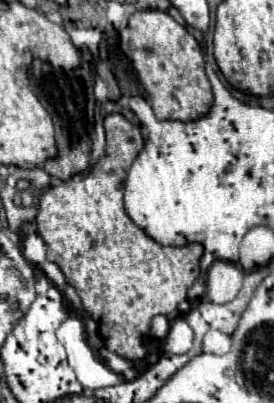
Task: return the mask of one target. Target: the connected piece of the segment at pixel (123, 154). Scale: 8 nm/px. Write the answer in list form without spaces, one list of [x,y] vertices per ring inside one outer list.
[[[109,114],[105,118],[107,154],[91,170],[75,174],[73,178],[49,188],[39,200],[37,234],[47,244],[47,258],[55,262],[77,294],[81,296],[85,312],[99,324],[99,336],[105,348],[127,360],[141,360],[145,356],[143,340],[149,334],[153,316],[169,314],[179,302],[187,298],[187,290],[199,276],[199,260],[203,254],[201,244],[189,244],[183,248],[161,246],[137,228],[123,208],[123,182],[133,158],[143,148],[143,136],[139,126],[125,120],[121,114]]]

